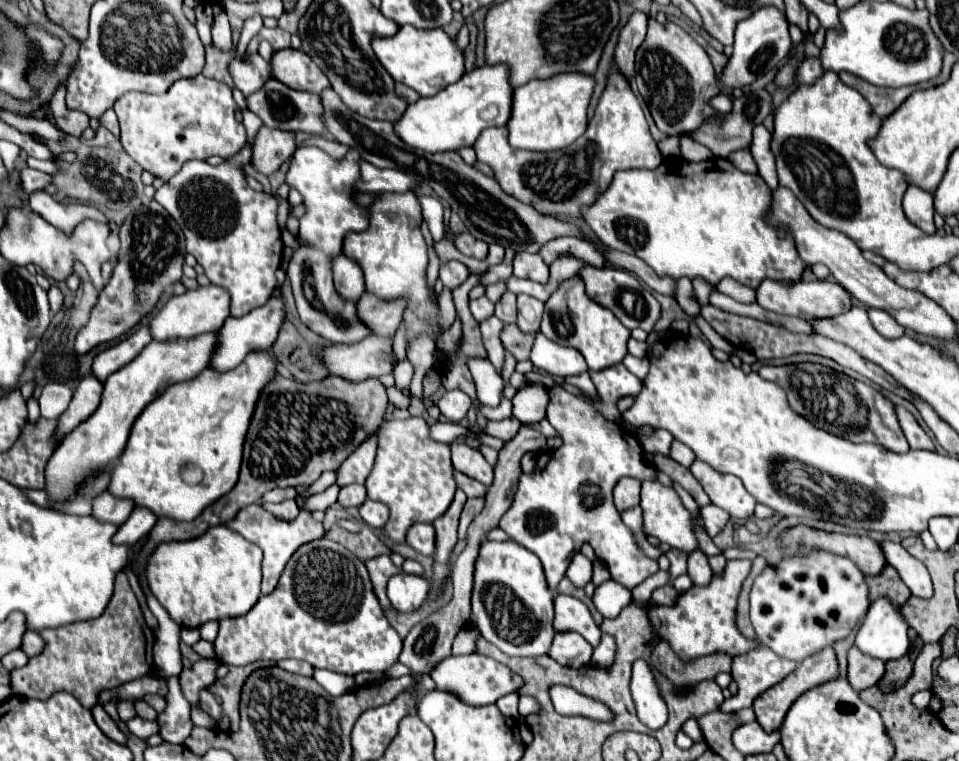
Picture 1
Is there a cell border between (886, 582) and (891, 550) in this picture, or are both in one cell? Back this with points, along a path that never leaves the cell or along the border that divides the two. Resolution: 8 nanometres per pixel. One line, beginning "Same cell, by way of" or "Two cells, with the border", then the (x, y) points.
Two cells, with the border (888, 564), (897, 570), (899, 577), (901, 577), (901, 579), (905, 582), (905, 585), (909, 588), (909, 591), (912, 593), (912, 596)

